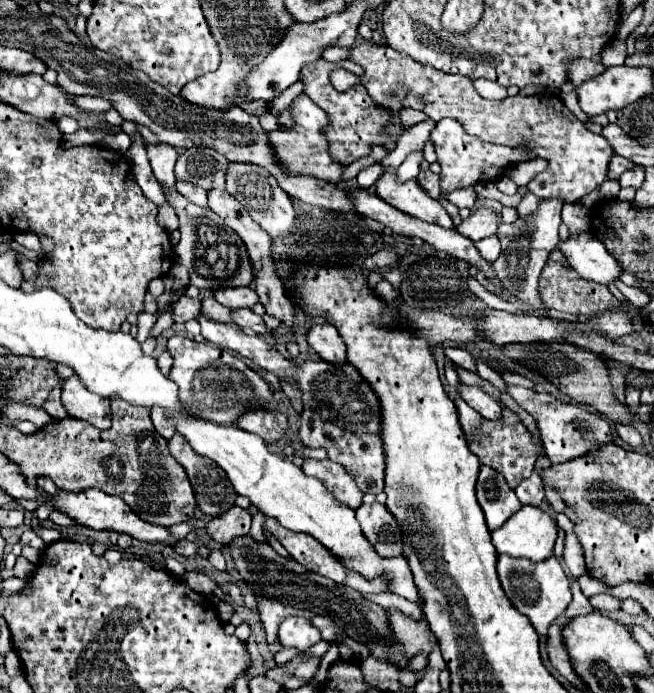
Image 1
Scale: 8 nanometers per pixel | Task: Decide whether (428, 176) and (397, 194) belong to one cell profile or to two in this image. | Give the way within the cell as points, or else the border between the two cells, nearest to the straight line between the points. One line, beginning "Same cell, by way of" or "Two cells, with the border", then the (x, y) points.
Two cells, with the border (415, 179), (418, 185), (432, 199), (440, 200)

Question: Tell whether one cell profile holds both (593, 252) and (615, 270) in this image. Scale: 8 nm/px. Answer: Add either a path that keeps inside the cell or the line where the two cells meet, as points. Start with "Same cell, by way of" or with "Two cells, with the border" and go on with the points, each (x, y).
Same cell, by way of (604, 261)

